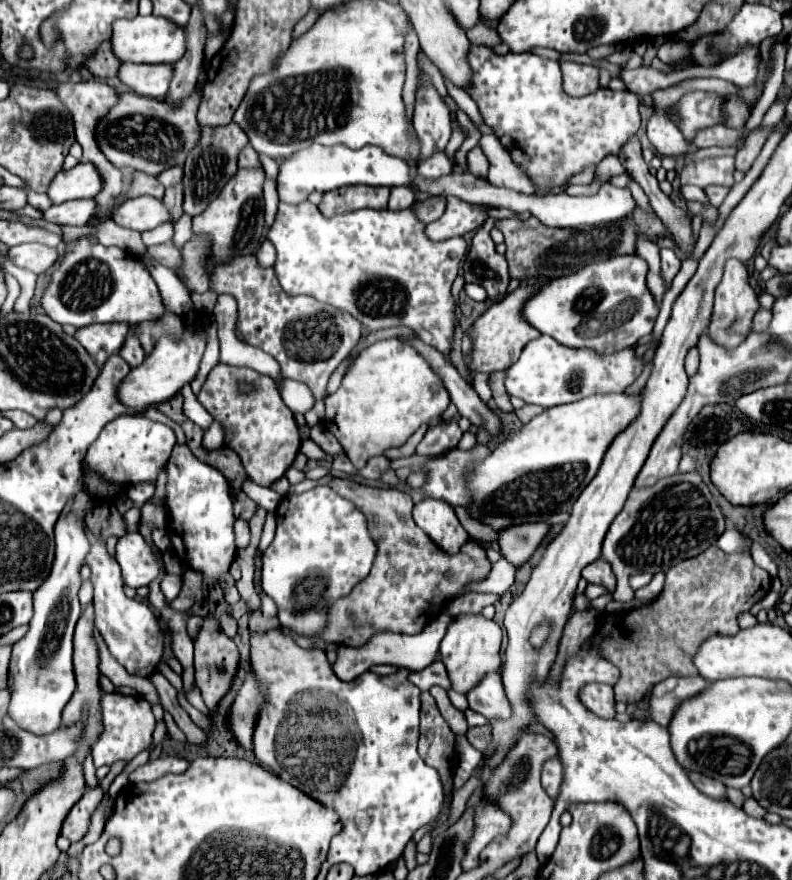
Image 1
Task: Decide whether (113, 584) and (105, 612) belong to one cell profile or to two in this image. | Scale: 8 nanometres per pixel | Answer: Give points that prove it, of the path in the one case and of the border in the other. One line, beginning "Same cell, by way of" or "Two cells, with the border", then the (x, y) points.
Same cell, by way of (109, 600)

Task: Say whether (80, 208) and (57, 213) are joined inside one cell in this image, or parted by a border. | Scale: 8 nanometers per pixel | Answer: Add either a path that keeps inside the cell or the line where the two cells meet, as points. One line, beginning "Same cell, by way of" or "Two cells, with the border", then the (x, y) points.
Same cell, by way of (69, 212)

